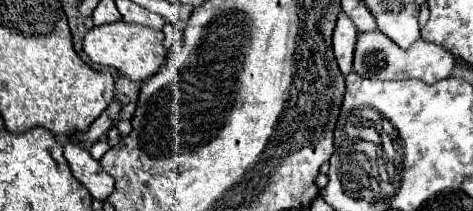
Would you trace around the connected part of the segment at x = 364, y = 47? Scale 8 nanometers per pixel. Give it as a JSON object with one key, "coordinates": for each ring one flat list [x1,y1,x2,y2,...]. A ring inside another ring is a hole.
{"coordinates":[[367,31,363,35,357,35,353,71,367,79,381,79,381,81,385,81,385,79,421,79,423,83,433,85,433,83,449,77,453,65,455,65,453,55,435,43,417,41,409,49,401,49,381,31]]}

